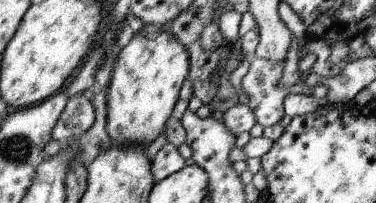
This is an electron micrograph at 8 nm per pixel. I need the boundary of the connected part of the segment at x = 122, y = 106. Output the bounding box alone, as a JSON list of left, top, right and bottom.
[106,24,190,145]

